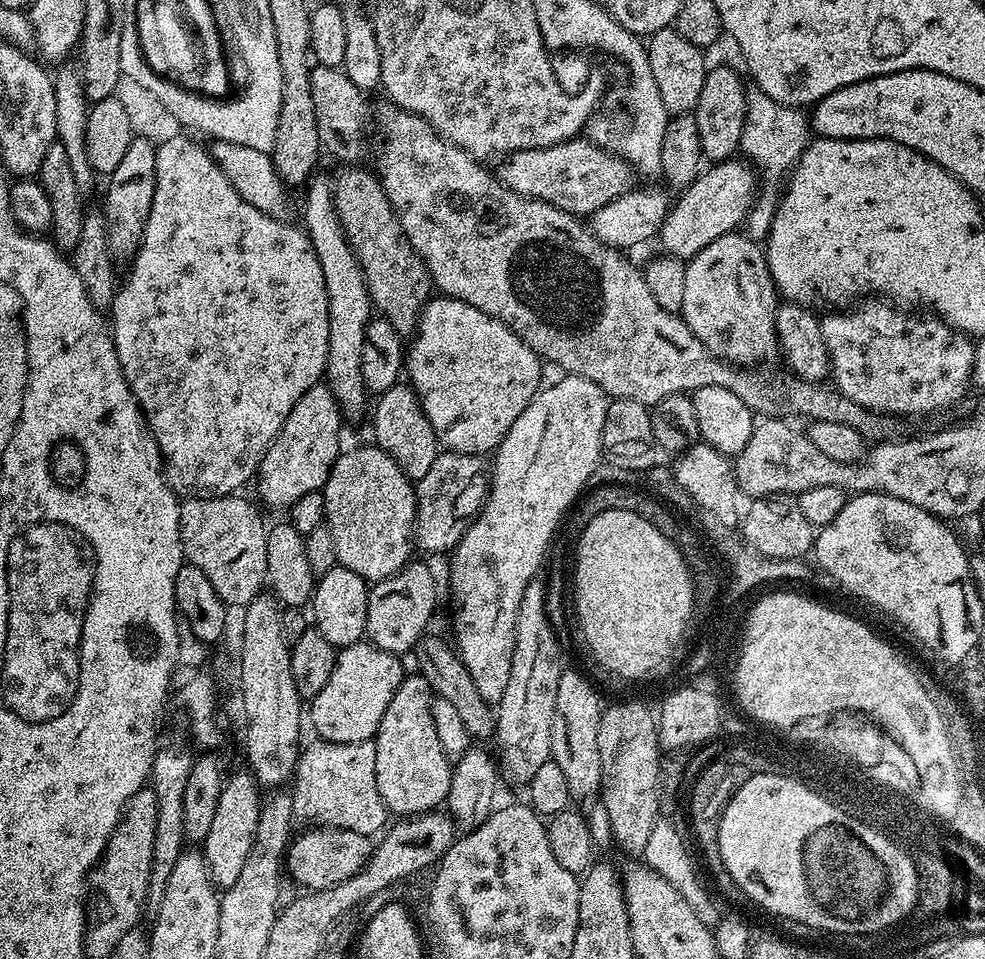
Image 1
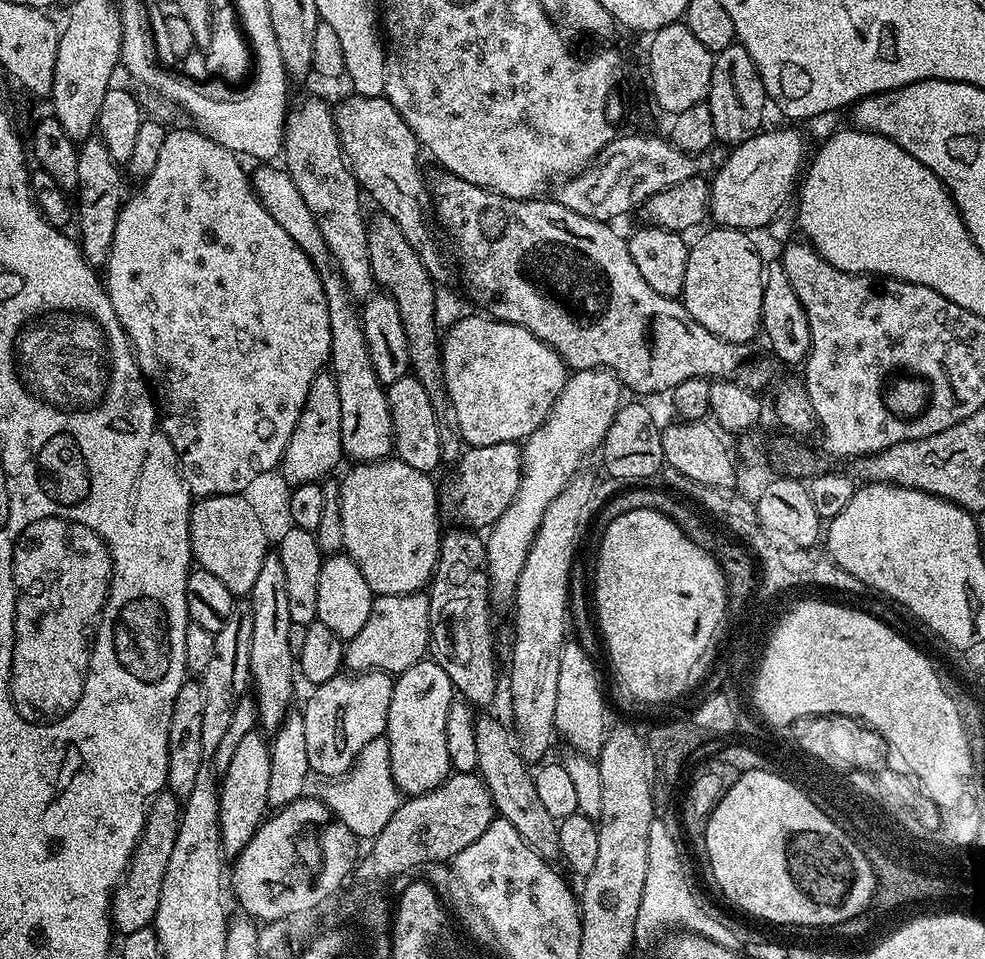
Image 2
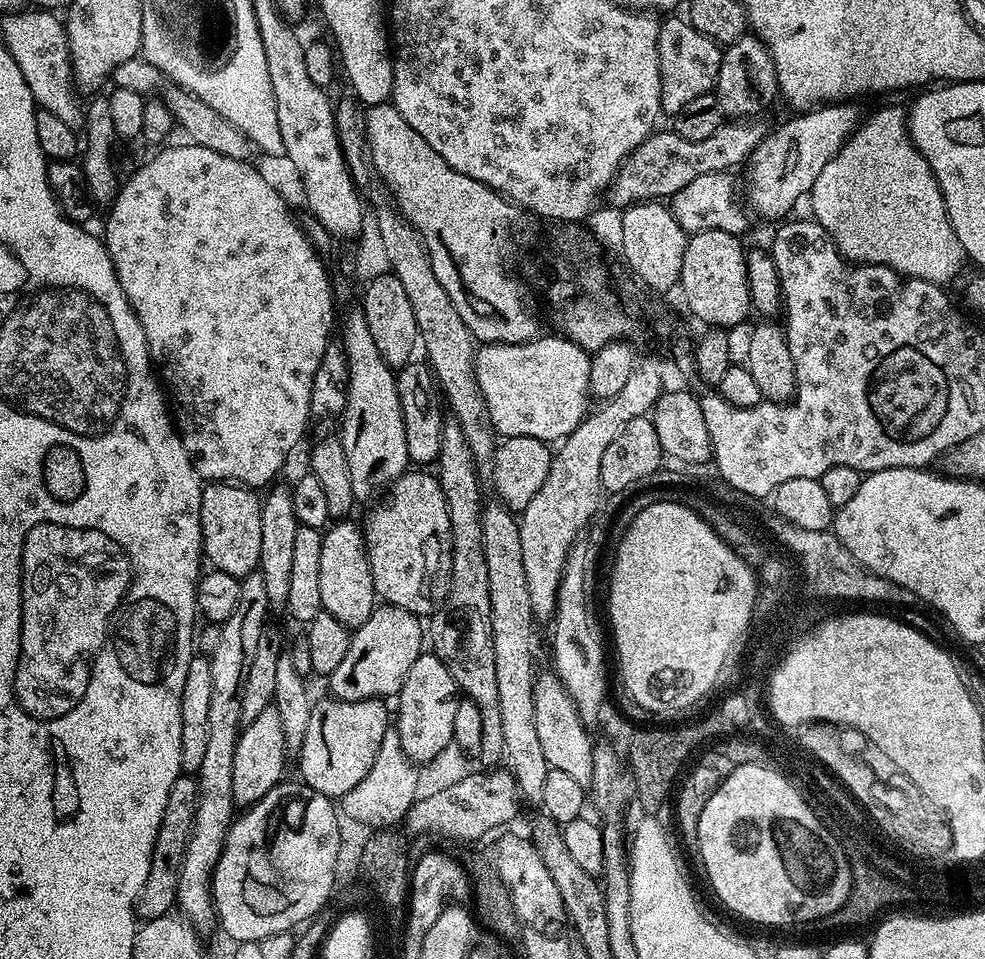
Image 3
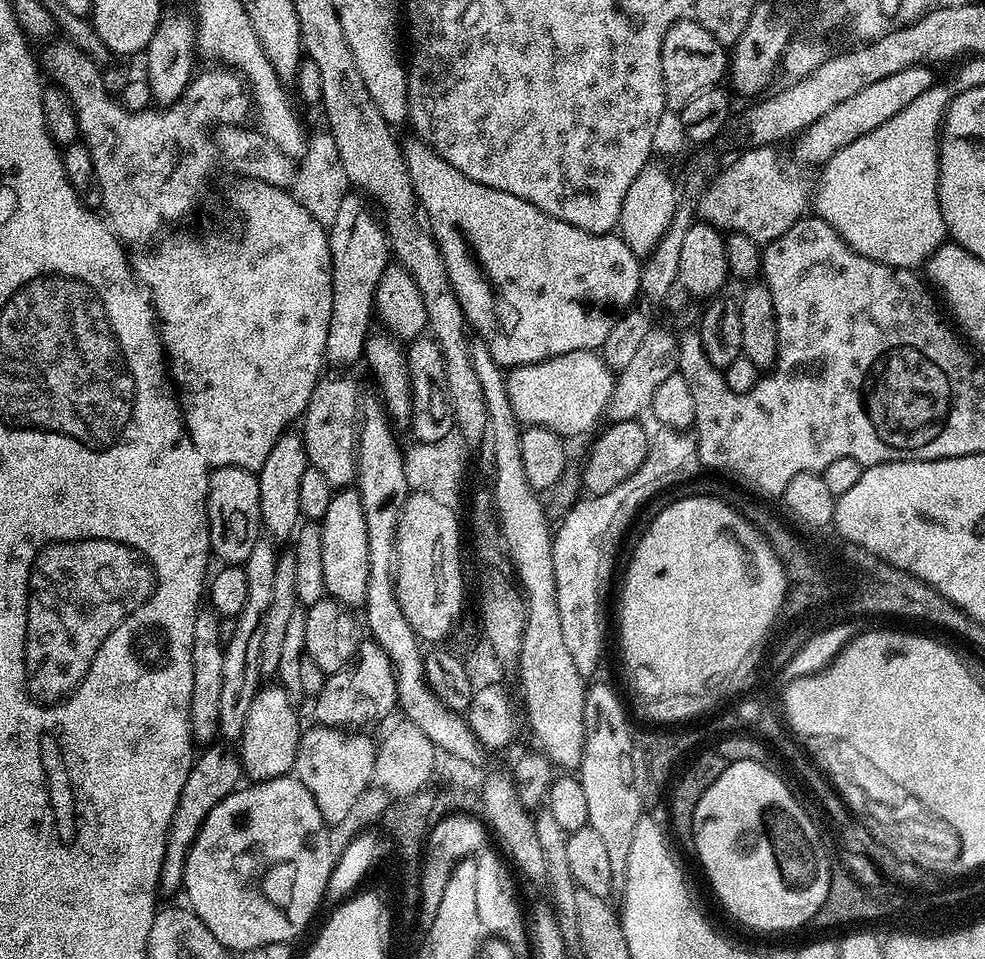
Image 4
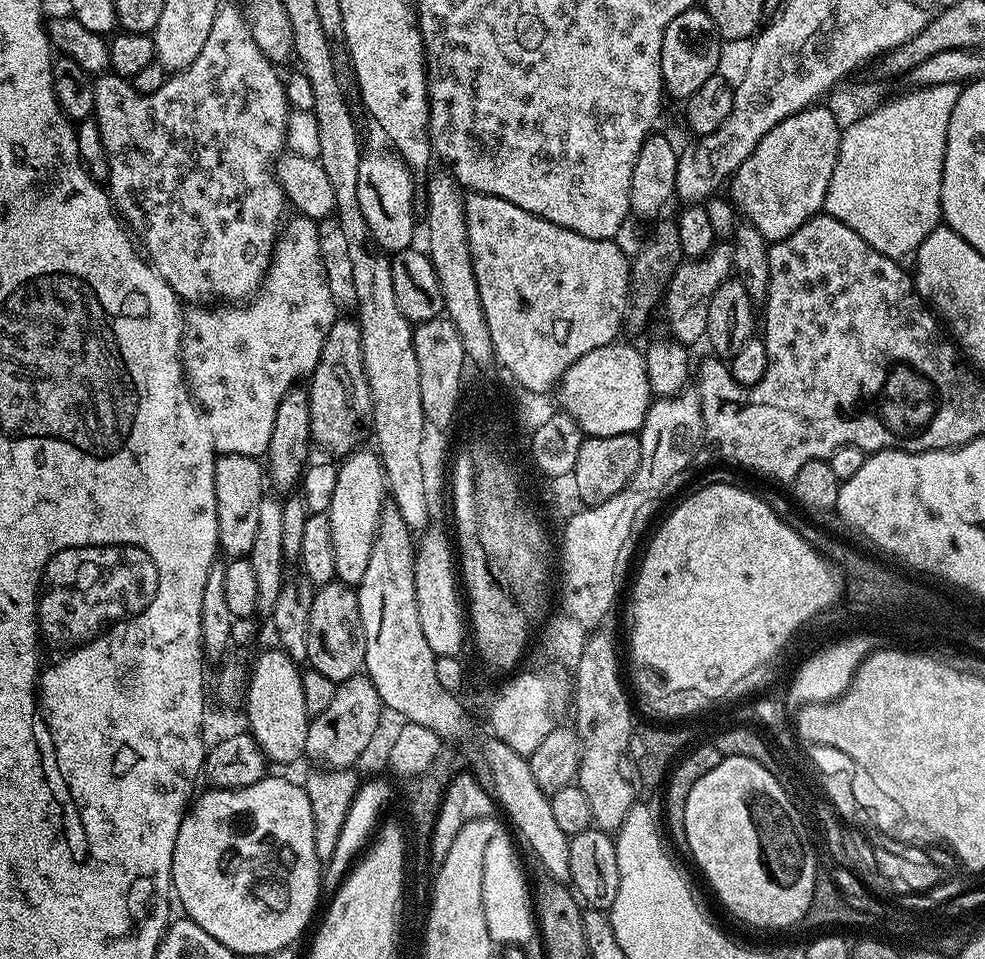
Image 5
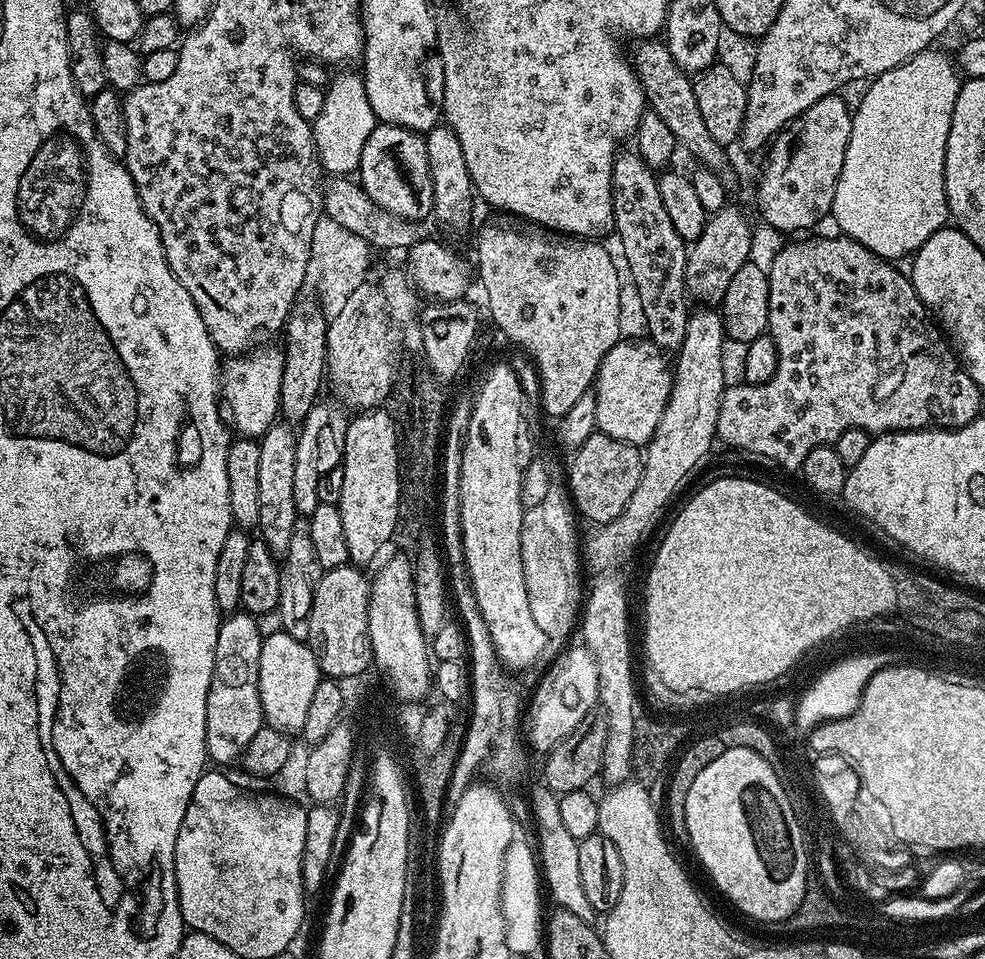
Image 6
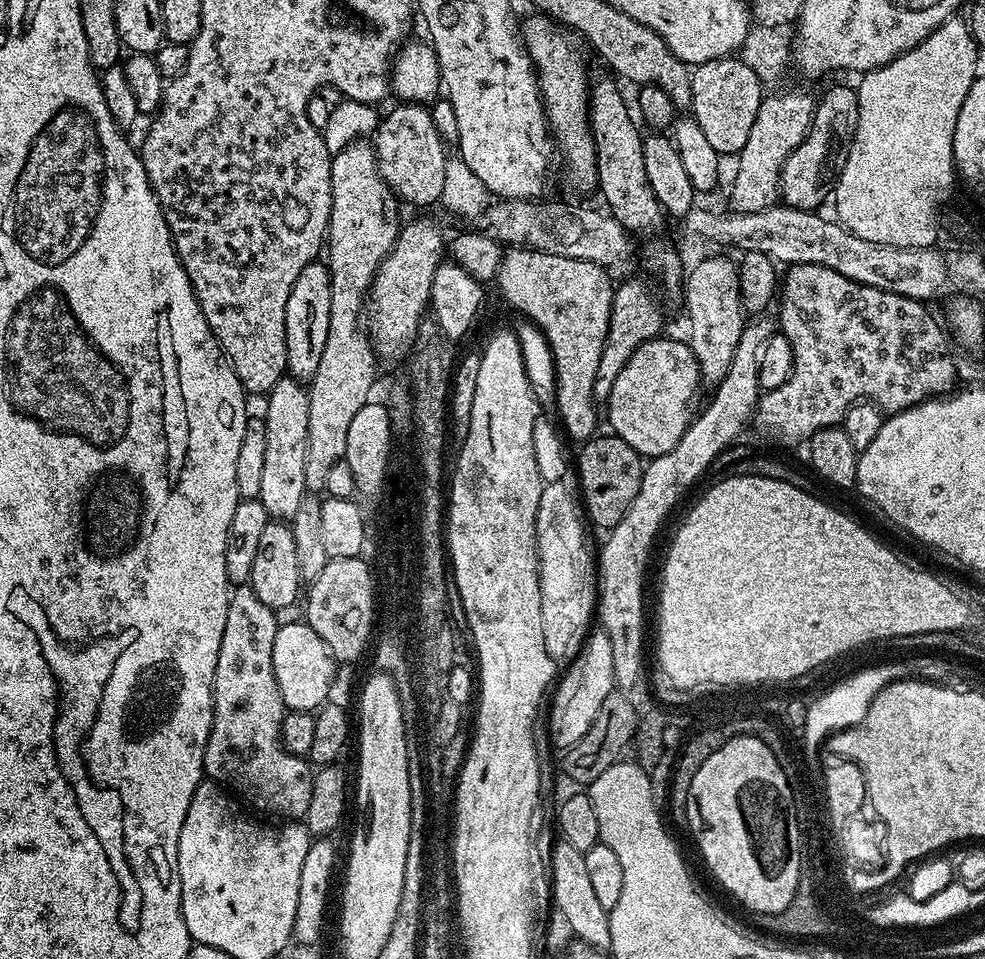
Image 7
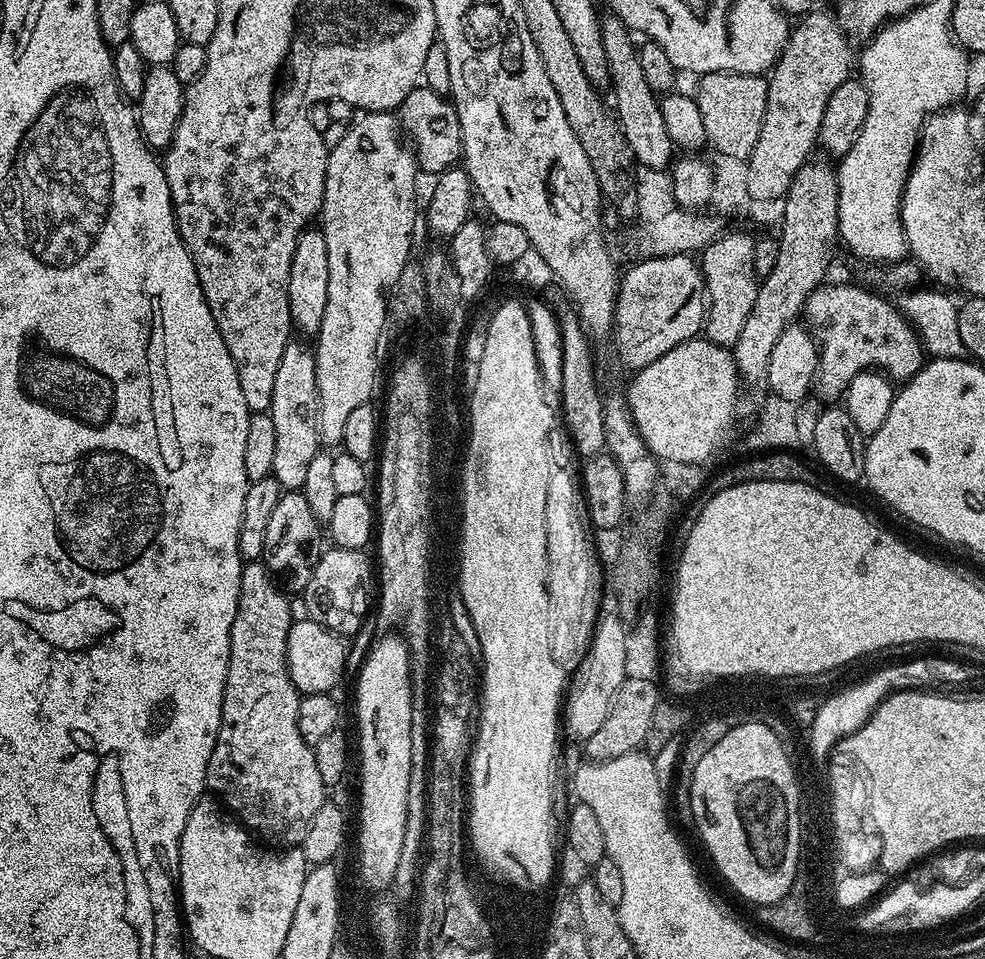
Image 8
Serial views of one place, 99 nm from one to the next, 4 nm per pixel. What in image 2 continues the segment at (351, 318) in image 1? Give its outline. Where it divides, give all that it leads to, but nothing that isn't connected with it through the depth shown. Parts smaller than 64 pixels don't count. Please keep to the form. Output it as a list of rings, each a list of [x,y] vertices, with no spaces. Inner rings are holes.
[[[312,96],[289,111],[284,121],[282,160],[306,206],[310,206],[310,214],[314,214],[314,222],[318,222],[322,238],[326,238],[328,253],[332,255],[336,270],[348,287],[349,297],[367,298],[373,295],[368,228],[366,216],[360,213],[362,189],[340,149],[336,120],[330,104],[328,108],[326,101]]]

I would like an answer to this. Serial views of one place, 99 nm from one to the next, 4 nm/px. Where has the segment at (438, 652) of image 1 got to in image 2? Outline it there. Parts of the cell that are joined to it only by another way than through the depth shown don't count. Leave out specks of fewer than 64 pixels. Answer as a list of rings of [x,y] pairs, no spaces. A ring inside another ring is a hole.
[[[480,714],[480,717],[477,715],[473,726],[474,743],[478,746],[476,772],[492,796],[492,804],[499,819],[510,822],[510,826],[514,826],[514,830],[522,834],[524,841],[543,860],[555,861],[560,855],[558,846],[560,826],[538,799],[538,790],[534,790],[533,773],[530,771],[529,761],[521,756],[513,729],[507,723],[499,724],[494,717],[484,715],[488,714]]]

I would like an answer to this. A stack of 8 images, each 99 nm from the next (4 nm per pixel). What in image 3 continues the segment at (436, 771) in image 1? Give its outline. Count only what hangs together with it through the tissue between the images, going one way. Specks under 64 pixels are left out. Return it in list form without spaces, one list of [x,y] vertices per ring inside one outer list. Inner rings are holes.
[[[421,654],[418,662],[410,666],[406,682],[402,682],[399,700],[400,705],[394,708],[394,731],[398,738],[402,738],[404,752],[412,759],[413,764],[428,764],[452,743],[454,713],[460,705],[454,678],[450,678],[450,670],[446,670],[446,666],[436,655]]]

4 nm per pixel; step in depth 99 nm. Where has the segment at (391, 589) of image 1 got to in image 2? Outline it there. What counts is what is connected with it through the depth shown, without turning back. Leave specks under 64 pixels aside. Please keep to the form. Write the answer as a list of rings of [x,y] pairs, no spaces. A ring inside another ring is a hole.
[[[413,590],[411,592],[397,592],[395,596],[376,596],[370,606],[370,618],[366,618],[366,626],[362,626],[362,630],[358,630],[358,634],[354,634],[352,640],[347,641],[344,649],[344,668],[351,670],[353,673],[358,672],[386,672],[389,674],[399,674],[406,671],[410,666],[414,666],[419,660],[428,656],[428,627],[430,626],[430,606],[428,605],[428,597],[423,591]]]

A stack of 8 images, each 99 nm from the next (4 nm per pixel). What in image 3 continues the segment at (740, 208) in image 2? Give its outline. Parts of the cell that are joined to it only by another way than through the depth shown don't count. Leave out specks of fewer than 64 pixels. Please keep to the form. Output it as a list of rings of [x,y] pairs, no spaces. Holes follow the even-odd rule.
[[[833,102],[801,111],[793,120],[788,120],[777,128],[773,127],[768,135],[762,138],[762,142],[758,142],[758,146],[749,154],[746,167],[743,169],[744,184],[742,180],[743,199],[755,215],[757,212],[768,220],[783,221],[791,213],[788,211],[799,202],[800,196],[807,197],[811,193],[814,182],[818,182],[818,174],[822,174],[822,166],[826,166],[826,162],[830,162],[830,158],[838,154],[840,147],[852,137],[852,133],[861,123],[862,115],[860,116],[859,110],[852,104],[855,103]]]

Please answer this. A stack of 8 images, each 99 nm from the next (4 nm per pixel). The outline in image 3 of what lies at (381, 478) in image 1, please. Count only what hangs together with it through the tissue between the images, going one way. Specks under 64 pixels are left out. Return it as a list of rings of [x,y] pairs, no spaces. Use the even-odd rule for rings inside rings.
[[[409,470],[390,485],[384,498],[362,520],[364,548],[368,552],[376,595],[385,604],[410,610],[421,618],[431,617],[444,603],[450,570],[448,511],[442,486],[431,471]]]

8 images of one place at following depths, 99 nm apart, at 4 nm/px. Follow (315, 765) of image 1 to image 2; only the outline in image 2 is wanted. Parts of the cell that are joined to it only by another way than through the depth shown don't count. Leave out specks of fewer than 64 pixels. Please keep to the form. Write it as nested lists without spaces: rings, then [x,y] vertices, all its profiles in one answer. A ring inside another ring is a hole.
[[[384,736],[374,738],[374,742],[366,742],[366,746],[357,752],[352,767],[325,784],[328,785],[324,788],[323,807],[328,807],[336,815],[333,817],[350,828],[357,838],[375,838],[393,818],[402,801],[402,793],[390,774],[390,746]]]

